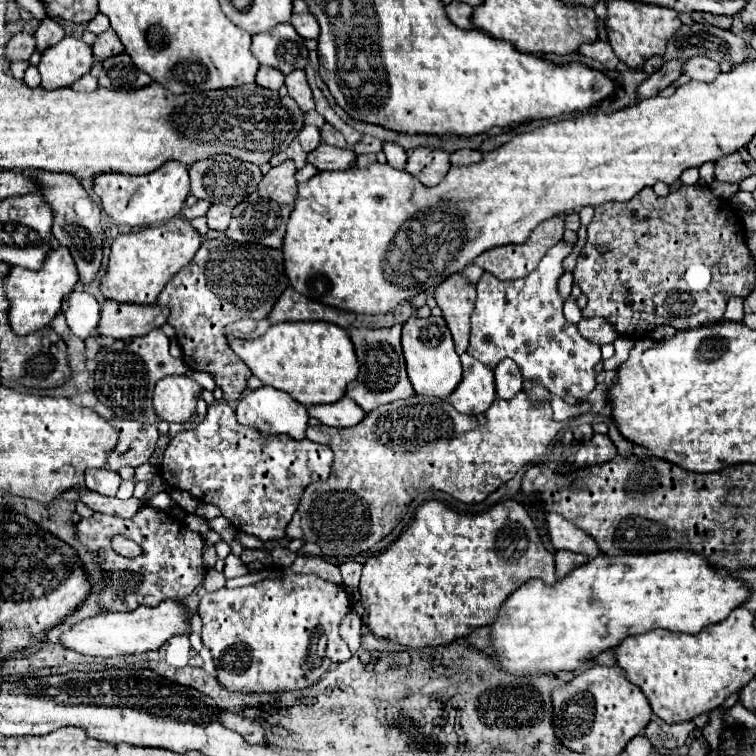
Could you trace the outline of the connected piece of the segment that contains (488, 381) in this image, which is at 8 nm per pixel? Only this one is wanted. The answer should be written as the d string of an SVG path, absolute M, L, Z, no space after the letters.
M471 354L461 356L463 362L463 380L447 398L463 414L481 414L495 400L495 380L493 370Z

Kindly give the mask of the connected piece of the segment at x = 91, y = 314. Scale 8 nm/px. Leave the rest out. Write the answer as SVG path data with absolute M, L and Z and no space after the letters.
M75 288L63 298L61 312L67 318L69 328L79 336L79 338L89 338L95 336L97 324L99 324L99 314L101 314L101 304L87 294L81 288Z

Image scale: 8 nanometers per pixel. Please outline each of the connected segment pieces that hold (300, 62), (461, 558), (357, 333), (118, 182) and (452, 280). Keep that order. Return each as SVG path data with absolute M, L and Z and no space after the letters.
M277 24L267 32L255 34L251 48L261 64L273 66L283 74L303 70L309 60L309 50L291 24Z
M431 500L431 502L425 502L423 506L419 506L417 514L415 514L415 520L413 524L399 536L399 540L395 540L385 552L377 554L377 556L371 556L365 560L363 564L363 576L359 580L359 592L361 592L361 602L365 606L365 614L363 614L363 622L365 626L371 630L371 634L379 636L379 638L387 638L387 640L393 640L397 644L403 644L403 646L411 646L411 648L437 648L437 646L449 646L451 642L455 642L457 638L465 638L469 636L475 628L479 626L489 626L493 624L499 614L499 608L503 606L503 602L521 586L525 584L527 580L531 578L539 578L543 580L547 586L555 584L557 578L555 578L555 562L553 562L553 554L543 546L535 526L533 526L533 520L529 518L529 514L525 512L525 508L519 504L519 502L513 502L513 500L507 500L507 502L501 502L501 504L495 504L491 510L483 512L483 514L457 514L453 512L449 506L437 502L437 500Z
M391 326L383 330L371 328L351 328L349 336L355 346L359 360L359 376L349 384L347 396L353 398L365 412L379 408L381 404L395 402L399 398L413 396L413 386L405 372L405 358L401 354L401 326Z
M167 162L159 170L143 176L131 176L131 174L117 174L117 172L103 172L93 178L93 192L99 196L105 212L115 220L115 224L123 226L159 226L163 220L169 220L177 216L189 196L189 174L187 166L181 162Z
M461 272L451 274L437 286L435 300L453 334L457 354L463 354L469 346L469 318L475 306L475 286Z

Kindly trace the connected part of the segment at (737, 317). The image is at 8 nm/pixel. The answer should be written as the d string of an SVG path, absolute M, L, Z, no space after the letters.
M731 298L731 302L727 304L727 310L725 310L725 320L733 320L733 322L741 322L743 320L743 300L737 300L737 298Z

